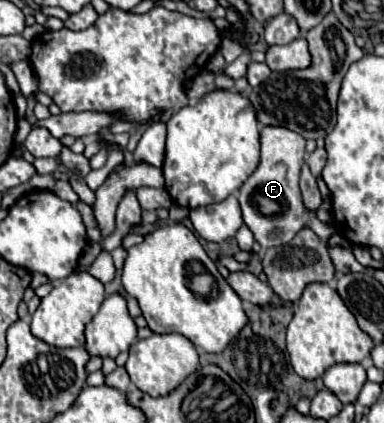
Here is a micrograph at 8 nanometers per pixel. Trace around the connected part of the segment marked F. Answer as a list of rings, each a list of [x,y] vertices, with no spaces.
[[[262,126],[260,128],[260,164],[254,174],[242,184],[238,190],[238,202],[242,206],[244,224],[252,230],[254,240],[266,250],[272,246],[282,246],[294,238],[294,234],[302,228],[314,230],[314,234],[326,242],[334,232],[324,226],[312,210],[308,210],[302,202],[302,194],[298,188],[300,166],[304,162],[304,144],[306,140],[292,130],[280,126]]]

